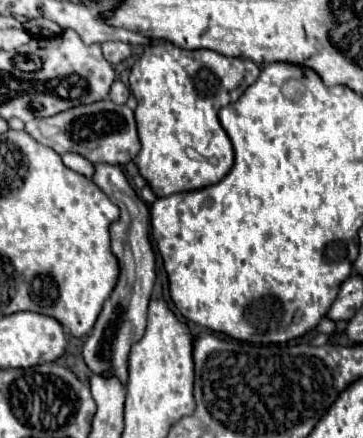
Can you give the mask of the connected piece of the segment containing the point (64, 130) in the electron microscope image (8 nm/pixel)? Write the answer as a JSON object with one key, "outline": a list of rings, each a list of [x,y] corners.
{"outline":[[[102,100],[98,104],[76,106],[72,110],[60,112],[50,118],[34,118],[26,122],[26,132],[40,144],[56,150],[58,154],[76,152],[90,162],[106,162],[106,164],[128,164],[140,152],[140,140],[136,134],[134,112],[128,106],[118,106],[110,100]]]}

